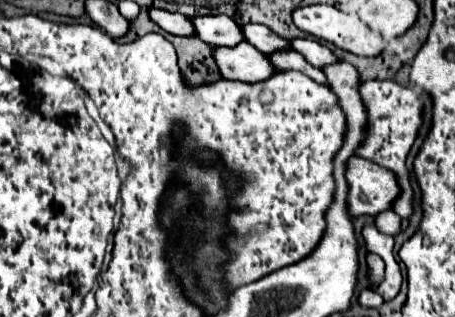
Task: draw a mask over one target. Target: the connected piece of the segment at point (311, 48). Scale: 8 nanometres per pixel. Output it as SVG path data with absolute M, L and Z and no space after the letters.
M293 39L291 45L293 45L293 49L295 49L297 53L301 53L303 57L307 57L307 61L309 61L311 65L319 67L319 69L323 69L323 67L339 61L329 47L321 45L321 43L315 41L315 39Z

